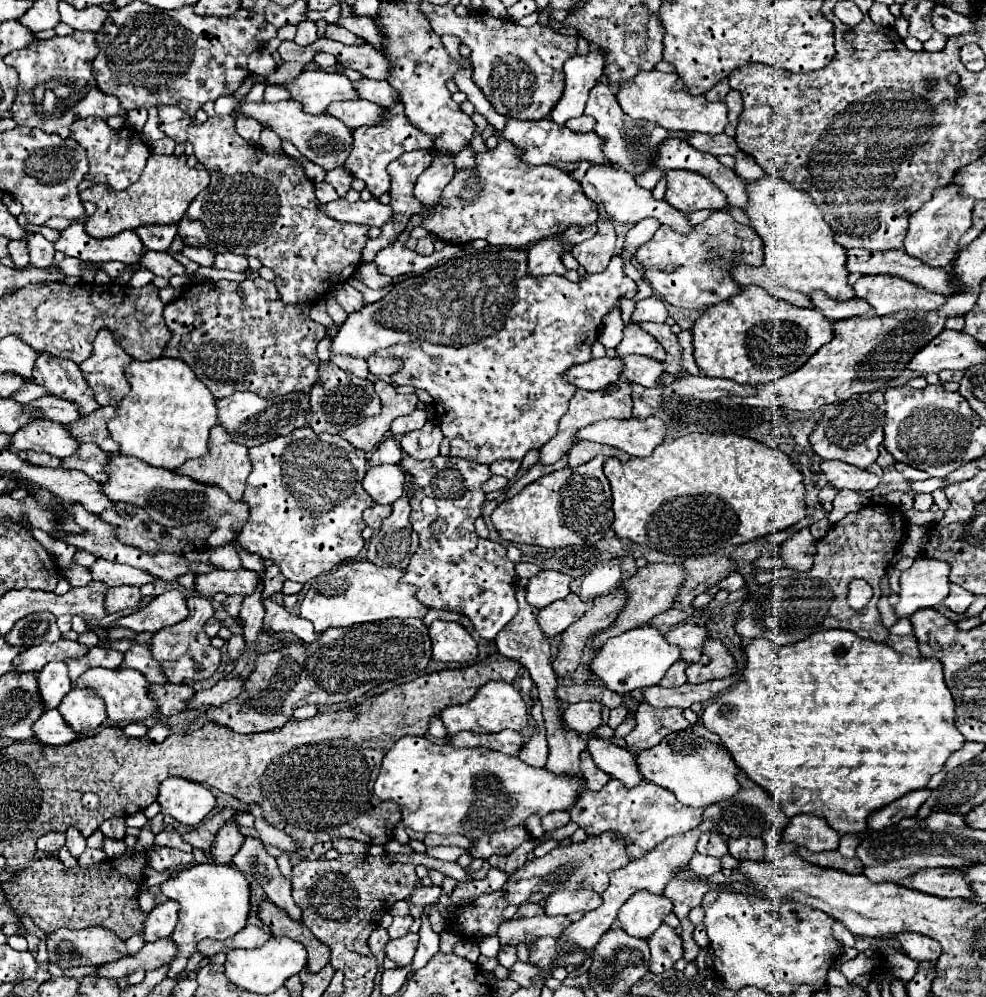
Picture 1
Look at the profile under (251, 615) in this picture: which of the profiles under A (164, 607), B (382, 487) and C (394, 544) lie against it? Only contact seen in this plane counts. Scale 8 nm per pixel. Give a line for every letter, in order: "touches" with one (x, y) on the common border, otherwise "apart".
A: apart
B: apart
C: apart

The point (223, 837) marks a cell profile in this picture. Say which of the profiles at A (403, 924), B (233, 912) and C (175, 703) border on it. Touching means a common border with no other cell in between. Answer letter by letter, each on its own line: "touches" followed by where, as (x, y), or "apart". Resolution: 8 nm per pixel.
A: apart
B: touches (221, 864)
C: apart

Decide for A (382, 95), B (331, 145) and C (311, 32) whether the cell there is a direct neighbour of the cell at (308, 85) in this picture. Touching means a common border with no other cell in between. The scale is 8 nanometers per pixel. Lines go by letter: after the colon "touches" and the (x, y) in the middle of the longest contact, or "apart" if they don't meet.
A: touches (354, 90)
B: touches (303, 109)
C: apart

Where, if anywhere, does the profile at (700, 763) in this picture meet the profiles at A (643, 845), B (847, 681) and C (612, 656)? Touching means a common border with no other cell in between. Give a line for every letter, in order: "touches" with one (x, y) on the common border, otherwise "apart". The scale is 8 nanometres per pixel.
A: touches (672, 793)
B: touches (731, 756)
C: apart

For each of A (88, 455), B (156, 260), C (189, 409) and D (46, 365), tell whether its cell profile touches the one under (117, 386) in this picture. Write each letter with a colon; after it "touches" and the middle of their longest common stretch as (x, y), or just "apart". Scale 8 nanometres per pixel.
A: apart
B: apart
C: touches (127, 382)
D: touches (89, 386)

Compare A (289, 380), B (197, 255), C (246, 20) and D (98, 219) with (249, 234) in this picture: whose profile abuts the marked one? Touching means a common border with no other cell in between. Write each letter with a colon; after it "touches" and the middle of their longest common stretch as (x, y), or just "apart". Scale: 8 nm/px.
A: touches (283, 299)
B: touches (202, 246)
C: touches (179, 108)
D: touches (197, 195)

